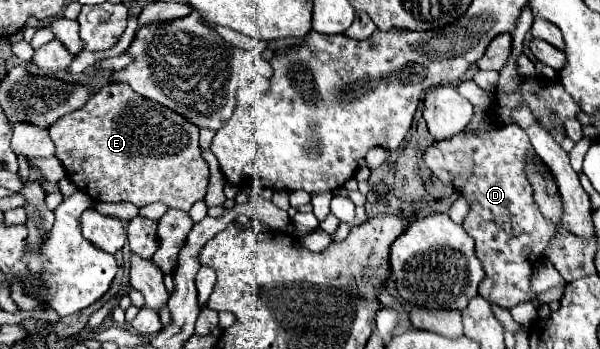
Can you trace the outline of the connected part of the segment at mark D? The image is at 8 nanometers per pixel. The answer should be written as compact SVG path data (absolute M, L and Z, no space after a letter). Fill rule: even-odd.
M517 124L481 132L461 132L451 140L433 142L423 150L425 166L443 184L459 188L461 196L471 204L463 228L475 240L477 258L485 270L479 296L507 310L535 298L531 290L531 266L543 258L555 234L555 222L549 222L541 214L527 180L525 168L533 154L535 150L525 130Z

